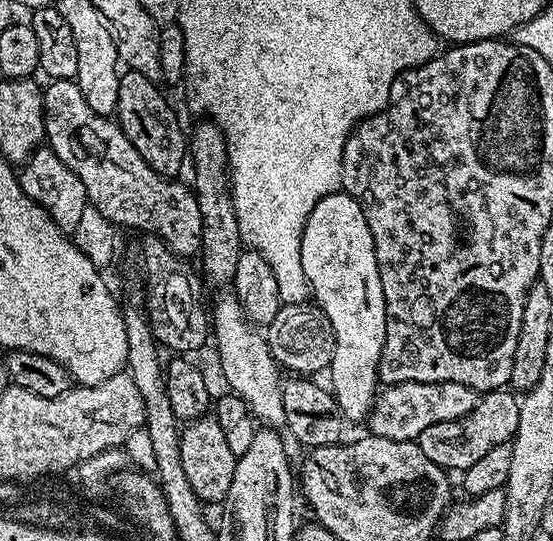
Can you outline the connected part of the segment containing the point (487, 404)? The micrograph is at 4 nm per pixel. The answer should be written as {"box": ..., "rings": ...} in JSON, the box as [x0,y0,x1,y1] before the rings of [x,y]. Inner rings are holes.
{"box":[418,389,521,472],"rings":[[[511,389],[487,391],[474,408],[474,412],[470,412],[465,418],[426,428],[426,432],[422,432],[418,439],[422,452],[426,452],[426,457],[434,460],[434,464],[438,464],[446,472],[466,471],[478,464],[478,460],[482,460],[482,456],[486,456],[490,448],[498,448],[498,444],[503,442],[511,443],[516,437],[520,403],[521,399]]]}

